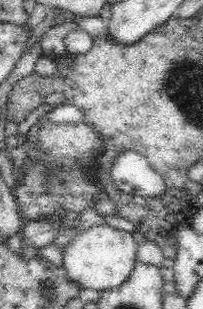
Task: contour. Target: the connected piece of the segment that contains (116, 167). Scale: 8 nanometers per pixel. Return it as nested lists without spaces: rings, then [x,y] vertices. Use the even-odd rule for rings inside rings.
[[[120,150],[116,154],[111,164],[110,177],[114,185],[128,195],[152,198],[163,194],[164,178],[135,150]]]

